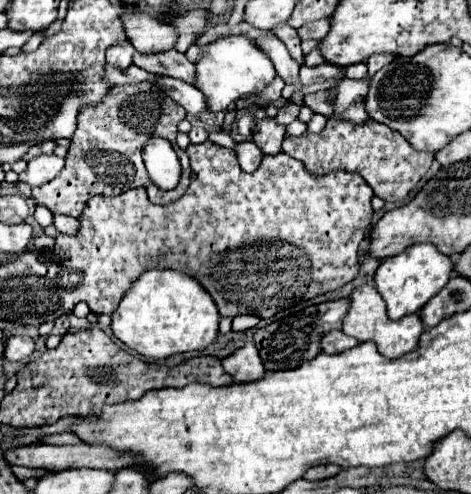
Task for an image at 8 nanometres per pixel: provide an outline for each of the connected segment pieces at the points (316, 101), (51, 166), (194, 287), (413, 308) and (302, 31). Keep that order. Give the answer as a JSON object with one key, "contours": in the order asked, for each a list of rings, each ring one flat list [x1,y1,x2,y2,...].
{"contours":[[[319,91,313,95,305,95,305,105,311,107,315,113,321,113,325,117,333,115,333,111,329,111,329,91]],[[39,155,27,163,27,169,19,173,19,181,27,185,43,185,59,175,65,161,57,155]],[[171,269,139,275,111,315,113,335,129,349,151,359,205,349,215,341,217,325,219,311,207,291,193,277]],[[419,243,411,245,409,249,405,249,395,257,381,261,373,279,375,279,375,289,379,291,379,295,387,305,389,319,397,321,405,315,419,313,421,307,445,287,451,273,453,273,453,263,449,257,439,253,437,247,431,243]],[[329,17,321,19,321,21,311,21,305,27,299,27,297,29,297,35,299,35,299,39,321,41,327,35,327,31,329,31]]]}

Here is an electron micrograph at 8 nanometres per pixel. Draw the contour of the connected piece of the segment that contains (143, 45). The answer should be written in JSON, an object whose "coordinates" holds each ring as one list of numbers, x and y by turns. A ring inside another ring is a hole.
{"coordinates":[[127,9,123,15,125,15,125,33,129,35,129,41,137,51,161,53,161,51,173,49,177,39,173,27,137,9]]}

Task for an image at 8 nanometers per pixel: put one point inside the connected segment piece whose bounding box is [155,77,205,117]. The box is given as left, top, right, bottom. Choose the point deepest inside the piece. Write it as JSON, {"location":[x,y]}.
{"location":[190,98]}

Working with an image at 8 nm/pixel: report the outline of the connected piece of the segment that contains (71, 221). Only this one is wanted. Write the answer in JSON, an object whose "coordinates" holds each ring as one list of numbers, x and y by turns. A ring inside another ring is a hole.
{"coordinates":[[53,215,53,225,57,227,59,233,67,233,67,235,77,233,77,229,79,229,77,219,69,217,69,215]]}

